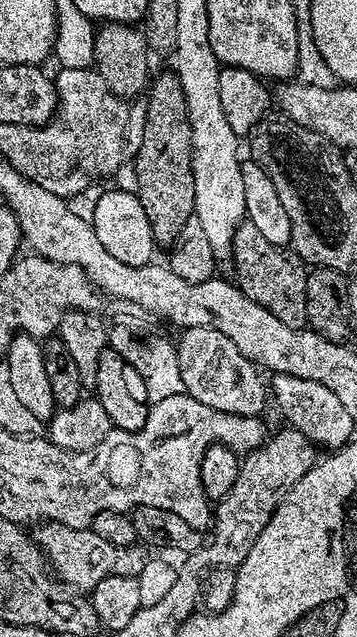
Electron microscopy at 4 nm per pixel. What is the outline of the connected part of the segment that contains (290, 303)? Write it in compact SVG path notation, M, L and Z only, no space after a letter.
M243 220L234 233L233 281L246 302L268 308L276 320L288 324L288 328L303 329L306 326L306 275L308 267L301 256L290 246L277 246L256 229L256 224Z

